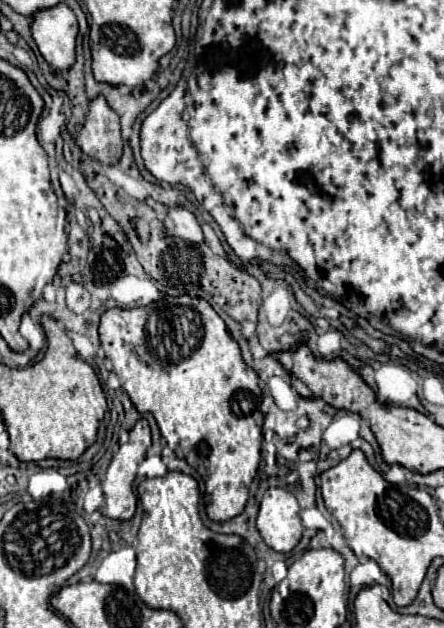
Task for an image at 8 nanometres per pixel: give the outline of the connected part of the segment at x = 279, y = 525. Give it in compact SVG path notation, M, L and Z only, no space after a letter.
M269 488L259 506L257 528L265 544L275 552L291 552L303 532L297 498L287 490Z

